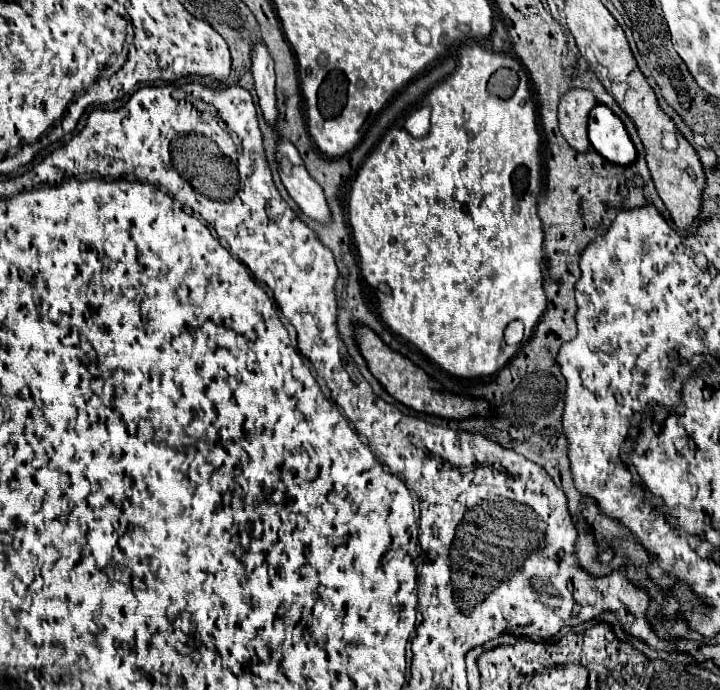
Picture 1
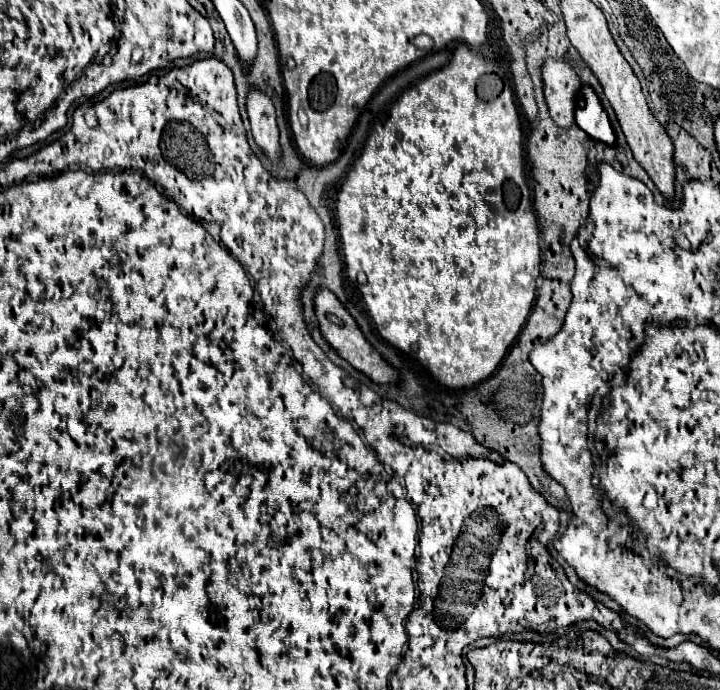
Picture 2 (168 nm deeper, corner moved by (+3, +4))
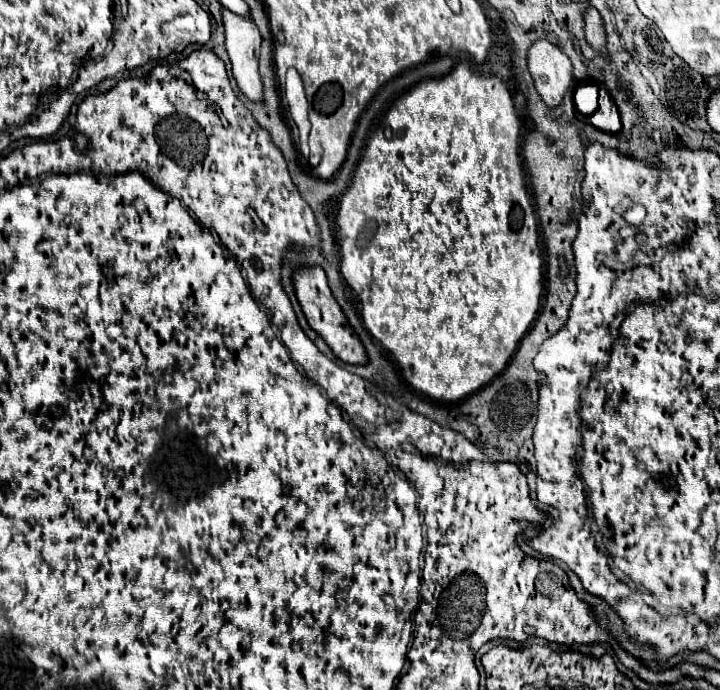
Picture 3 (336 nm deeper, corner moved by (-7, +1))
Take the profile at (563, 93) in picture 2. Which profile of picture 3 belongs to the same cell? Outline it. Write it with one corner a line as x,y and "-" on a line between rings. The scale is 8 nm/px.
537,39
529,47
527,69
547,107
557,107
563,101
563,93
573,85
573,67
569,57
547,39

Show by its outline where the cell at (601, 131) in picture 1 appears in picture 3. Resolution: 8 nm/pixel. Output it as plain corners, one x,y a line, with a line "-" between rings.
599,83
599,107
595,113
591,115
583,115
577,113
577,117
585,123
595,125
597,129
603,129
607,133
617,133
621,129
621,121
619,121
619,111
617,105
613,101
613,97
609,95
609,91
605,89
603,83

